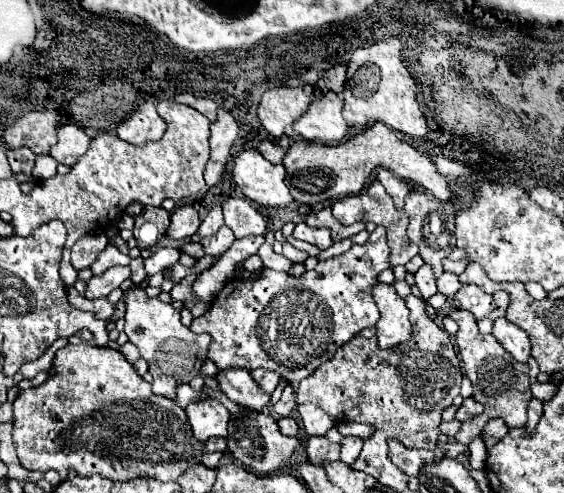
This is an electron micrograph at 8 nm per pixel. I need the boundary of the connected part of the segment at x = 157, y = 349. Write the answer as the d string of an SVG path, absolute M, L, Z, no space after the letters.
M131 288L129 292L125 292L125 302L125 334L129 336L129 342L139 348L141 358L149 362L153 392L175 400L177 386L181 382L191 382L201 372L201 366L207 360L211 336L193 334L181 322L179 312L171 304L165 304L159 298L147 298L143 288Z

